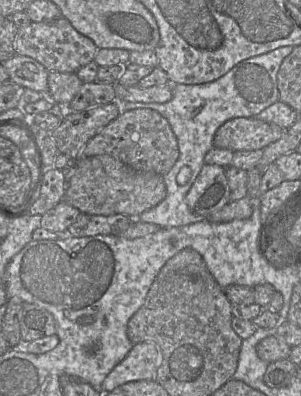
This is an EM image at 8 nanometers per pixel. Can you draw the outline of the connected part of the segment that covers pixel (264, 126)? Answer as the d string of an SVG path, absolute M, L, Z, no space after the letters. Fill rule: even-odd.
M236 117L217 129L213 145L233 152L264 149L280 139L284 132L282 127L257 117Z

